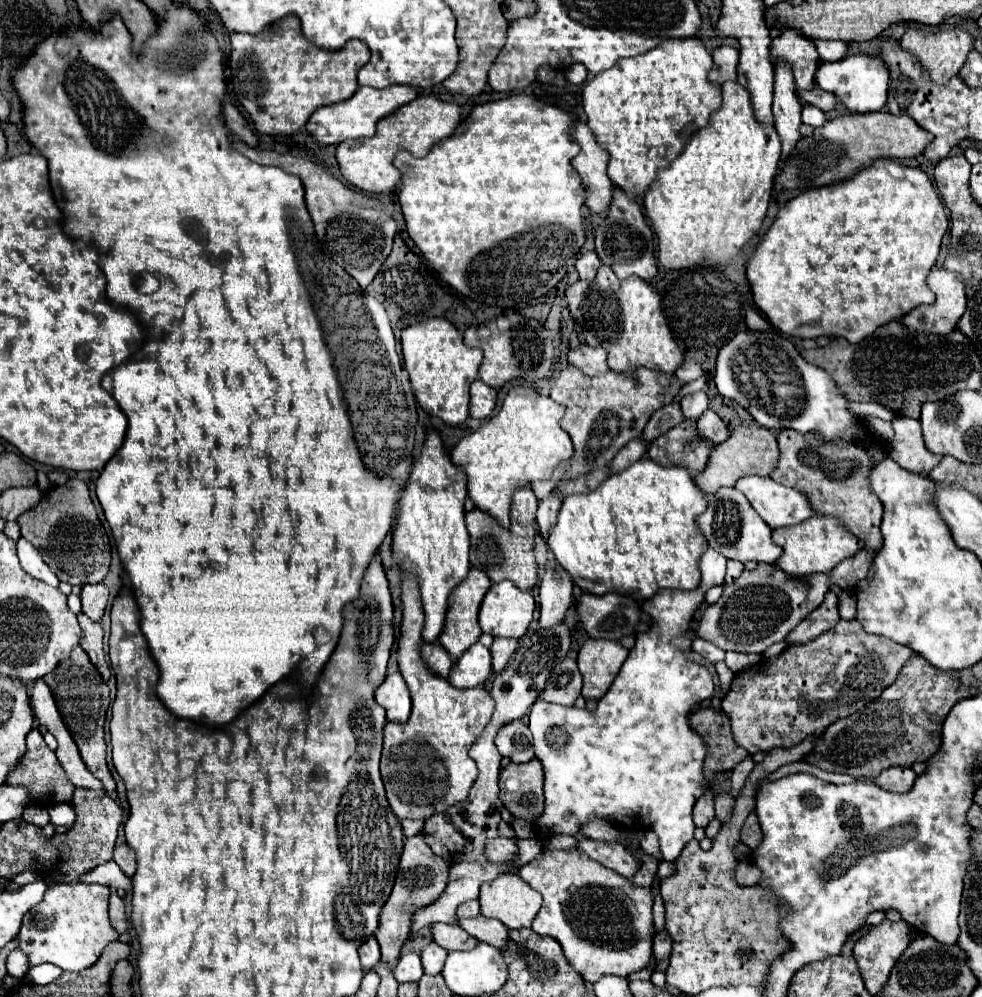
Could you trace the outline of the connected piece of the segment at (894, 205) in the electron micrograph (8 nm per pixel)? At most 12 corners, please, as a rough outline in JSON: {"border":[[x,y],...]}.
{"border":[[892,160],[800,192],[748,262],[784,334],[934,302],[948,230]]}

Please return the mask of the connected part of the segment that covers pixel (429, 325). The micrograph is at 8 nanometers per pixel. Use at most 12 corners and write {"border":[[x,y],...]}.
{"border":[[446,318],[402,330],[418,404],[468,418],[482,350]]}

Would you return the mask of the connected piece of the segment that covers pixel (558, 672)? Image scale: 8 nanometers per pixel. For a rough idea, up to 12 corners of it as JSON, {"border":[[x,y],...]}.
{"border":[[564,658],[540,700],[572,706],[582,690],[576,660]]}

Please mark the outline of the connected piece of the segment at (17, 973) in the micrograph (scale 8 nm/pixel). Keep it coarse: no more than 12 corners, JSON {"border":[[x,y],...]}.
{"border":[[16,948],[7,957],[7,973],[23,980],[28,972],[24,952]]}

